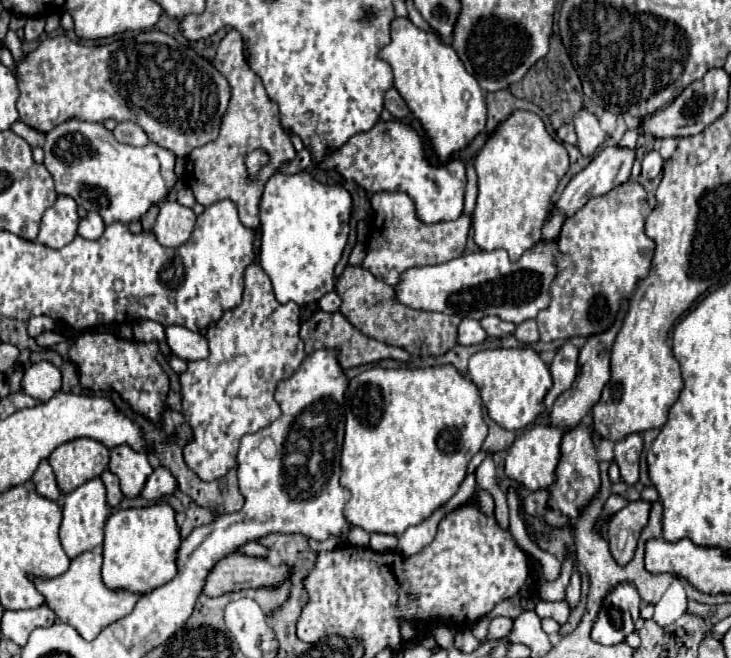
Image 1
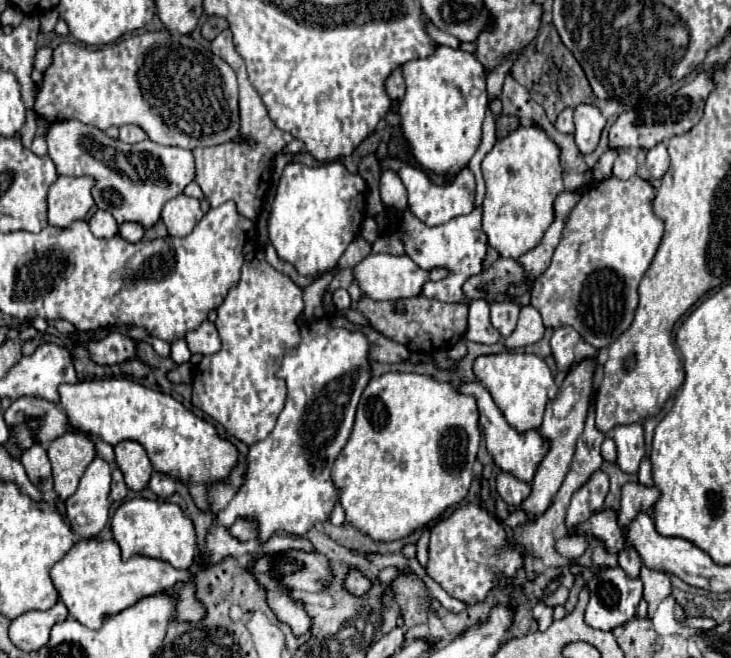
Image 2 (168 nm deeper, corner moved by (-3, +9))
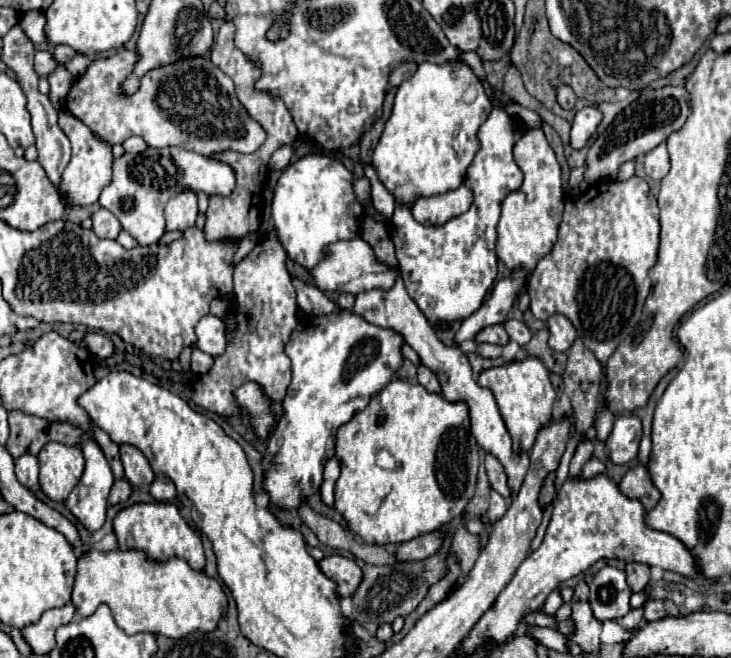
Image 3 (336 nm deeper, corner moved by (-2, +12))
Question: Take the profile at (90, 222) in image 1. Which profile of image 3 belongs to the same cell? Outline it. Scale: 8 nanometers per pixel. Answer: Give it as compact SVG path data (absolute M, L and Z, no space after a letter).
M101 208L93 214L93 232L99 238L111 238L115 240L121 232L121 224L115 218L115 214L111 214L107 208Z

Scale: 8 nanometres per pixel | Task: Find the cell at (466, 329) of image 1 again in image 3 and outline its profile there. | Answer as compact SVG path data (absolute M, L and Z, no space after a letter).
M495 324L495 326L485 328L485 332L481 332L481 336L477 336L477 342L489 342L489 344L497 344L497 346L507 346L509 336L507 336L503 324Z

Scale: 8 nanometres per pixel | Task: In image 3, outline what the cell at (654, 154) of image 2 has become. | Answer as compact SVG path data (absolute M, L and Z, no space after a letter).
M665 142L645 154L645 172L653 180L661 180L669 172L669 154Z

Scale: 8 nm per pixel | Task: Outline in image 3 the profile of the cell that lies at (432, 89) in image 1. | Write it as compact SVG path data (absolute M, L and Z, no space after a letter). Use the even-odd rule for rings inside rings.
M419 64L417 72L399 86L391 116L385 122L385 130L371 158L377 178L387 192L393 194L395 204L411 208L421 196L457 190L479 148L477 130L491 110L493 104L487 98L483 84L467 64ZM471 86L473 102L467 102L465 94ZM447 146L455 150L457 162L447 162Z

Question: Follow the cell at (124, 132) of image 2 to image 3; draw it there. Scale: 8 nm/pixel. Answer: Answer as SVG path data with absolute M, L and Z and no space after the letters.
M131 136L129 140L125 140L123 148L125 148L125 152L129 152L129 154L139 154L139 152L147 150L147 144L145 144L145 140L141 140L139 136Z

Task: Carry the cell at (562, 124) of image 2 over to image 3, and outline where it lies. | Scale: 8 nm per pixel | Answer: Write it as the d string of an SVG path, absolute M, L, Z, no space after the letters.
M565 84L555 86L555 94L557 94L557 102L561 104L563 110L571 110L575 106L577 96L575 96L575 92L573 92L571 86L565 86Z

